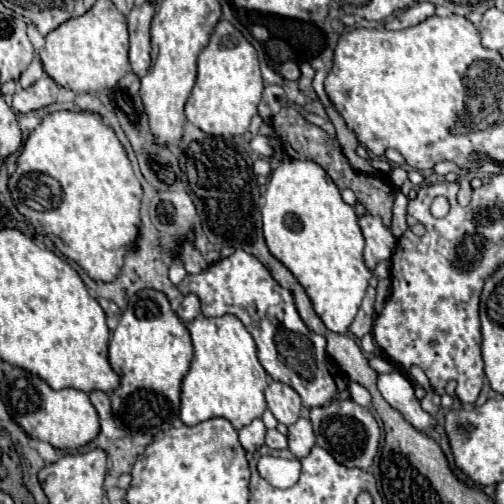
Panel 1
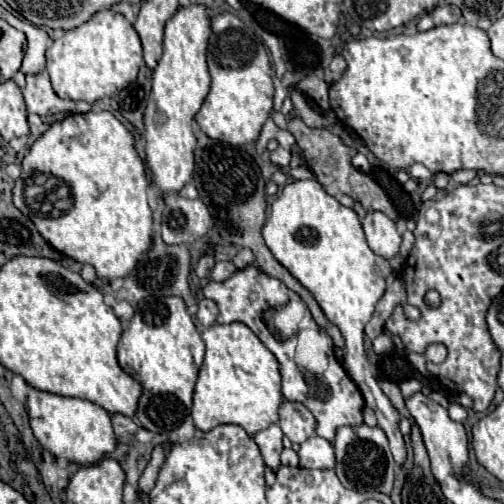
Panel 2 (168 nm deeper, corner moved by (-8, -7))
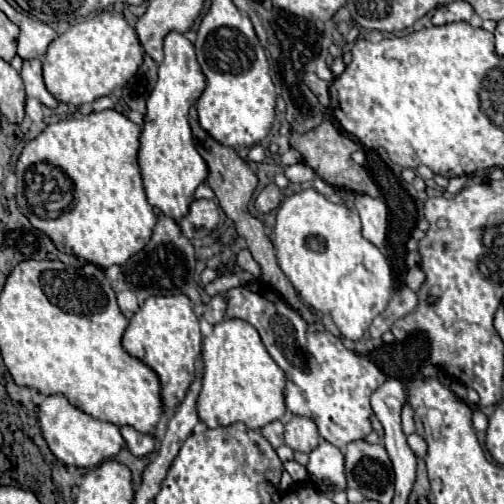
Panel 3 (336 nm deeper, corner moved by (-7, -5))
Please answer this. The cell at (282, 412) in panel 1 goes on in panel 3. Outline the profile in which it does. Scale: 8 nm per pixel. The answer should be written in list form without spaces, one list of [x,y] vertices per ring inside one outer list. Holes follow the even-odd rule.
[[[293,415],[293,419],[285,425],[285,445],[291,447],[293,451],[311,453],[311,449],[319,445],[317,425],[307,417]]]

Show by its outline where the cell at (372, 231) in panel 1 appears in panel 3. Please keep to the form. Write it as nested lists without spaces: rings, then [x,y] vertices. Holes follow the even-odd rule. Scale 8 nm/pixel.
[[[355,195],[355,209],[359,211],[363,223],[363,237],[373,245],[383,247],[383,237],[387,237],[387,205],[385,201],[371,195]]]

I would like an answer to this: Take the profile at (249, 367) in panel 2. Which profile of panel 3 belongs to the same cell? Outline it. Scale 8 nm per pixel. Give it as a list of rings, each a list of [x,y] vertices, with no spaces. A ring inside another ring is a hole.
[[[225,319],[203,339],[203,389],[197,399],[201,421],[215,429],[231,423],[245,423],[259,431],[285,413],[285,373],[271,359],[257,329],[243,319]]]

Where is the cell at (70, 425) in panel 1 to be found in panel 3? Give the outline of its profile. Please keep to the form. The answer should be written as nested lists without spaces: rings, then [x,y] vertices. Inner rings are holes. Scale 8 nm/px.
[[[63,395],[45,397],[45,401],[39,405],[39,425],[53,455],[61,463],[73,465],[79,469],[93,469],[103,461],[115,457],[125,447],[125,441],[117,425],[93,419],[91,415],[73,407]]]

